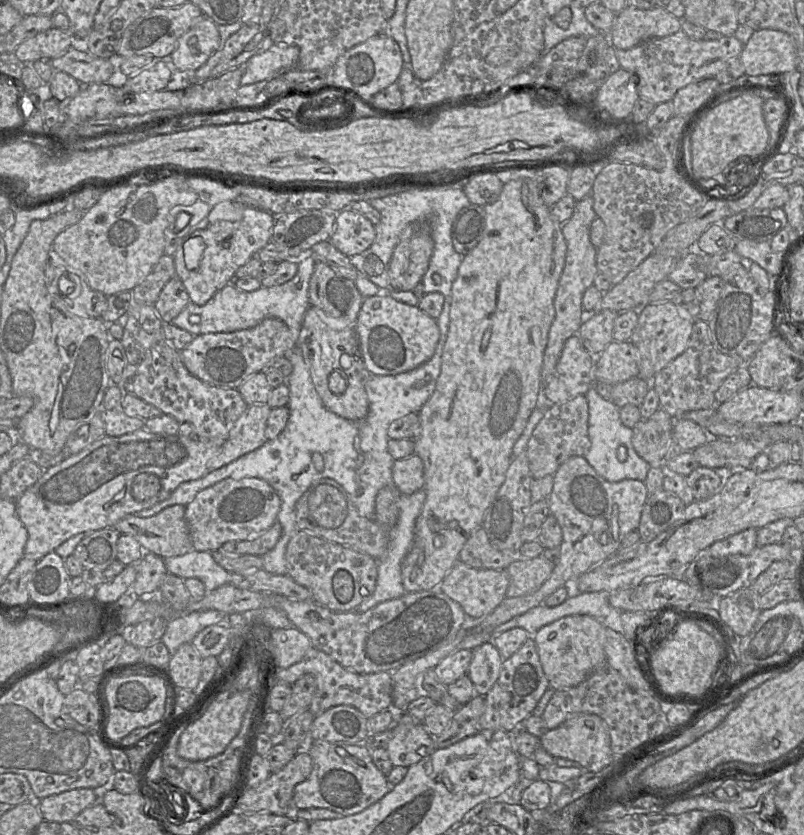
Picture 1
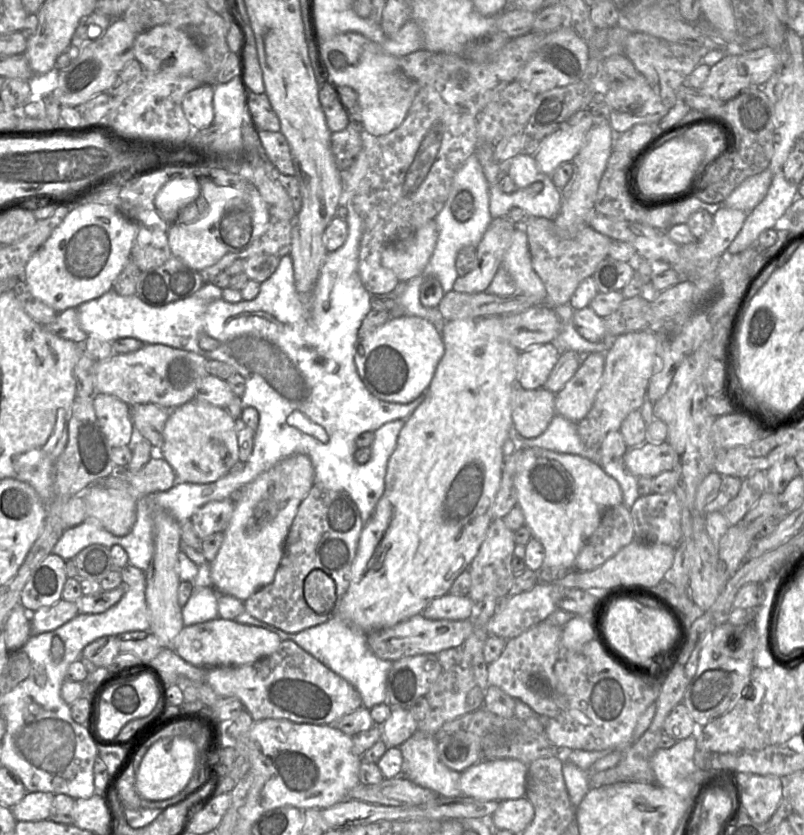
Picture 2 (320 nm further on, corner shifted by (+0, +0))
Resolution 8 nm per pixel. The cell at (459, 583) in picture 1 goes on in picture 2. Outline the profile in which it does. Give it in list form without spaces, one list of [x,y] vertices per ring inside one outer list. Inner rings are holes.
[[[450,593],[433,599],[421,613],[431,620],[466,620],[471,616],[474,602],[468,596]]]

